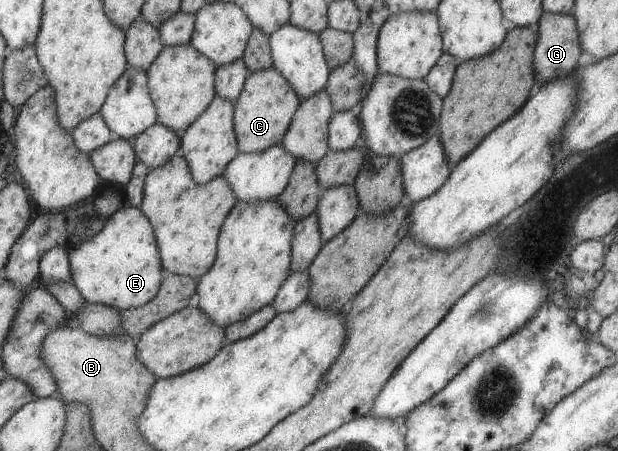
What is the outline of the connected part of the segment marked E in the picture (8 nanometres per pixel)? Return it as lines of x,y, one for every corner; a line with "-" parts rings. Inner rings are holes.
130,204
106,219
104,228
90,240
67,250
73,283
88,303
123,311
150,302
160,290
163,264
150,219

